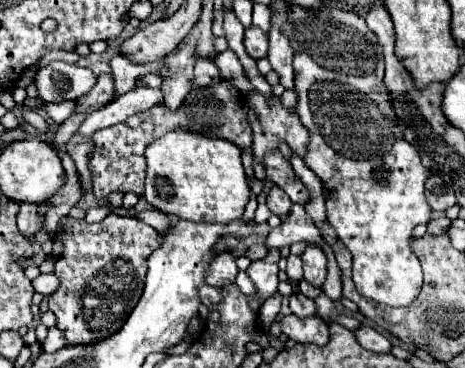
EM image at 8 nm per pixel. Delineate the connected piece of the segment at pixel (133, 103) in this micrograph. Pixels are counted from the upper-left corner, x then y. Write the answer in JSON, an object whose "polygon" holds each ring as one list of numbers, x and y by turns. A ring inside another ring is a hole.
{"polygon":[[146,86,144,88,132,88,130,92,118,96,114,104,108,104,98,112,88,114,86,120,78,128,78,134,82,138,92,136,96,130,114,126,118,122,124,122,128,116,132,116,140,110,148,110,148,108,160,104,160,102,162,102,162,92,160,90,146,88]]}

